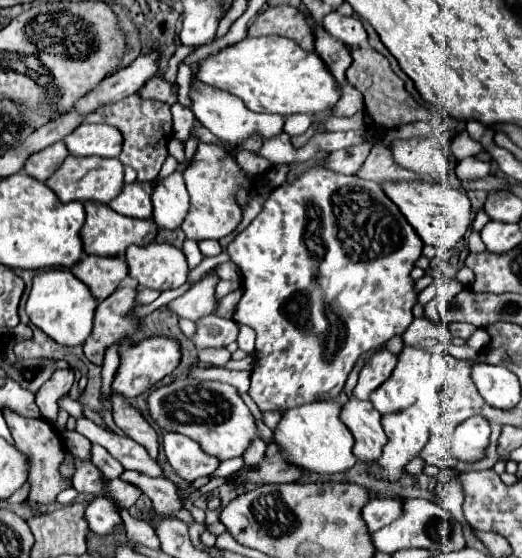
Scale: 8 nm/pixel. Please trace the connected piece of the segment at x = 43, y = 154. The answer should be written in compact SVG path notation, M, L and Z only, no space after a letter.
M56 142L36 154L32 154L24 166L24 172L30 174L32 178L40 180L40 182L46 182L54 170L64 162L64 158L68 156L68 148L64 142Z

